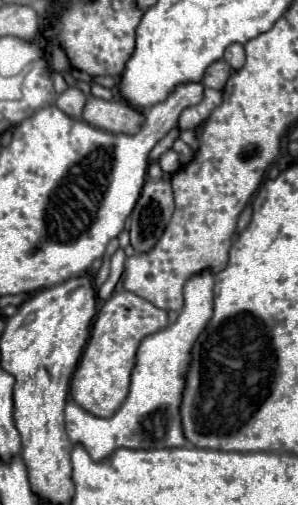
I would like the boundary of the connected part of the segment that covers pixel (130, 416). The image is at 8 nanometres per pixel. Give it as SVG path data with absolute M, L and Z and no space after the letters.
M203 269L185 283L185 305L173 325L147 335L137 347L137 359L133 367L129 395L123 405L111 417L97 417L85 411L81 405L69 401L65 407L65 427L73 445L83 445L93 461L107 459L113 451L125 449L155 449L155 447L183 447L187 439L183 435L179 419L179 403L185 387L187 367L191 365L191 347L201 335L203 327L213 315L213 273Z

